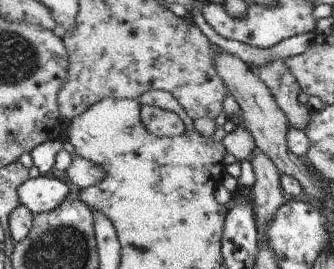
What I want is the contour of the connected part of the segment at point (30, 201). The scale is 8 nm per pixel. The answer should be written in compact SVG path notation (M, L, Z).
M40 175L22 182L16 190L18 202L32 214L45 213L58 208L69 197L70 188L56 179Z

